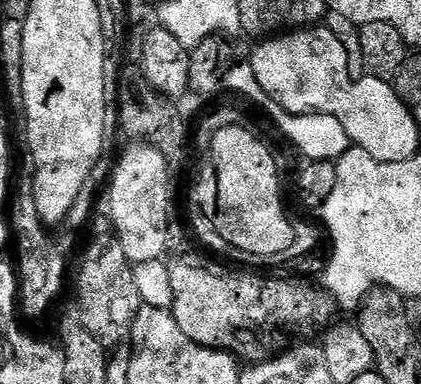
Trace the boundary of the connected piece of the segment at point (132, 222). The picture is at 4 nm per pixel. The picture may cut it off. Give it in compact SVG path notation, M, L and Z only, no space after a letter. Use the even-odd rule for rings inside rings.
M129 144L121 156L116 159L114 170L109 180L109 217L113 221L114 233L123 245L123 252L132 265L155 262L166 253L167 226L171 221L171 180L169 161L159 151L148 144Z

